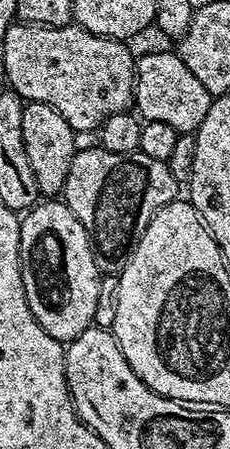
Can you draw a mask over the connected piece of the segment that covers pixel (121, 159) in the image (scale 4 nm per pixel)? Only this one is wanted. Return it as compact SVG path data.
M102 147L78 150L69 163L62 200L85 227L95 265L103 275L115 275L127 266L145 227L170 201L180 196L180 182L173 179L166 161L149 159L138 151L114 154Z

